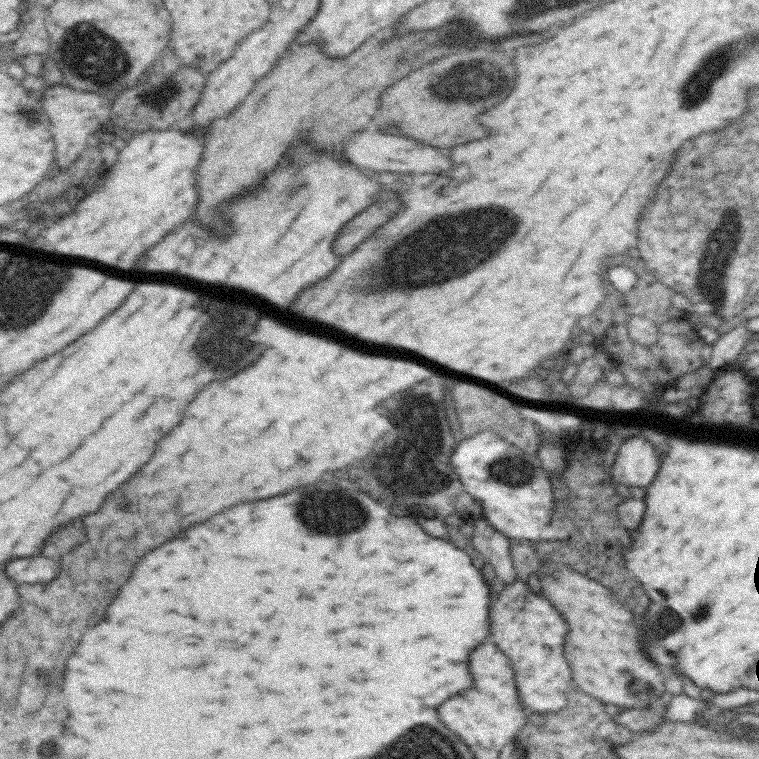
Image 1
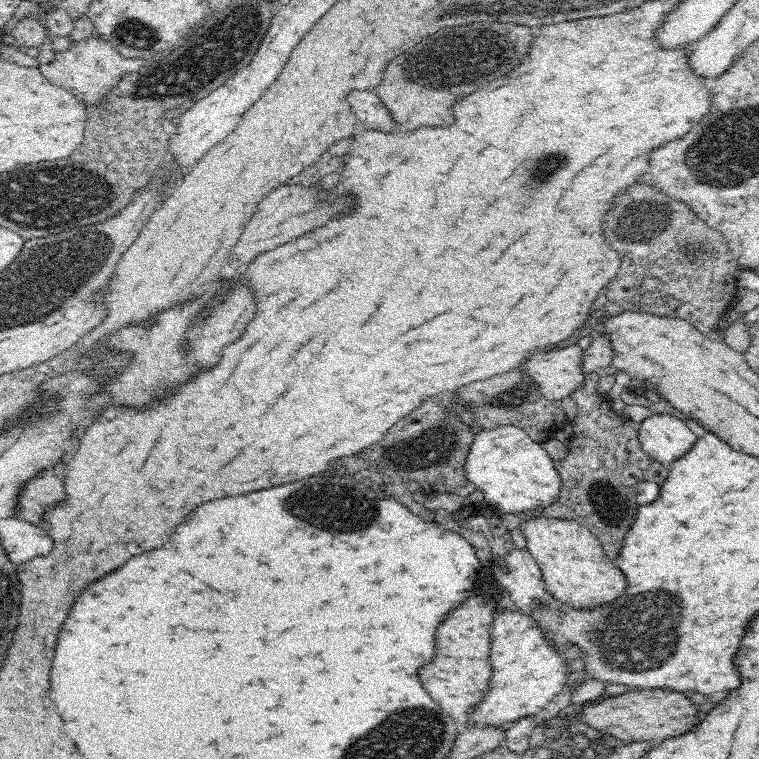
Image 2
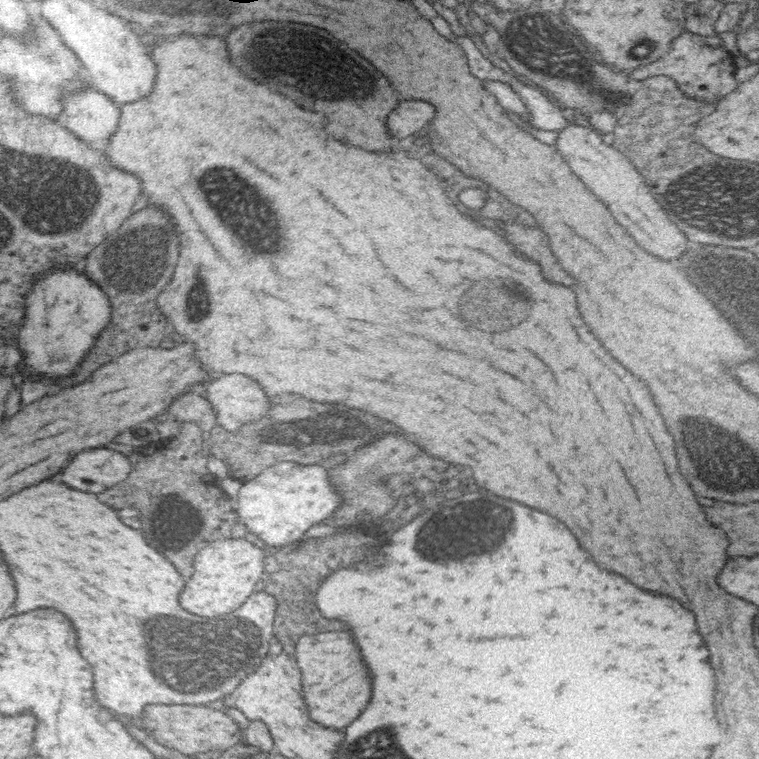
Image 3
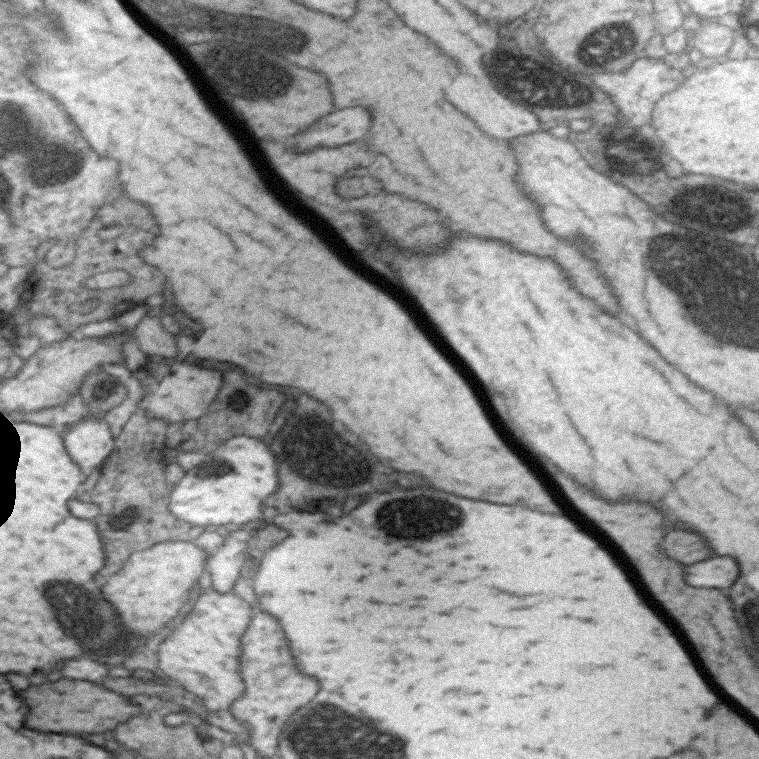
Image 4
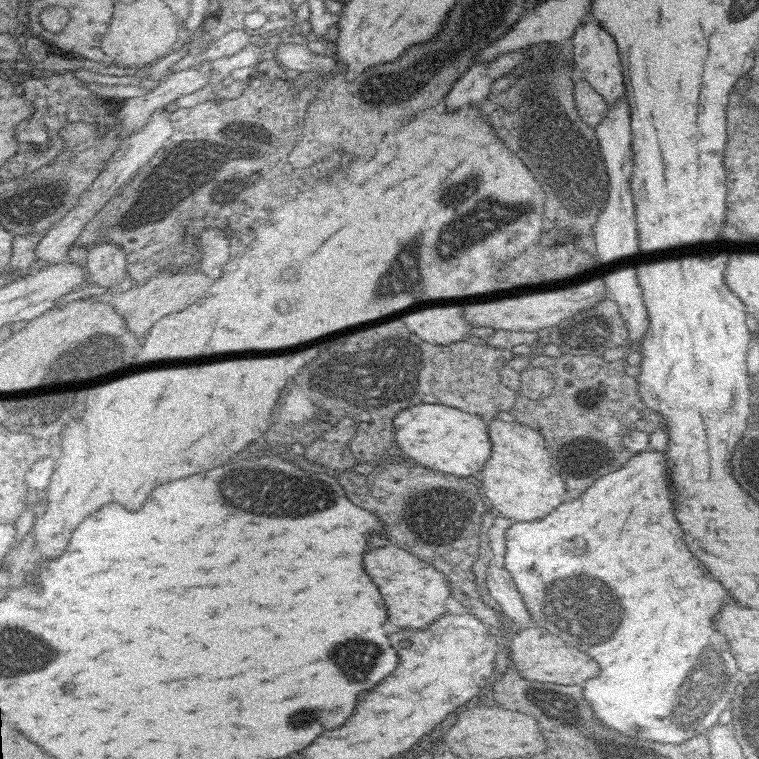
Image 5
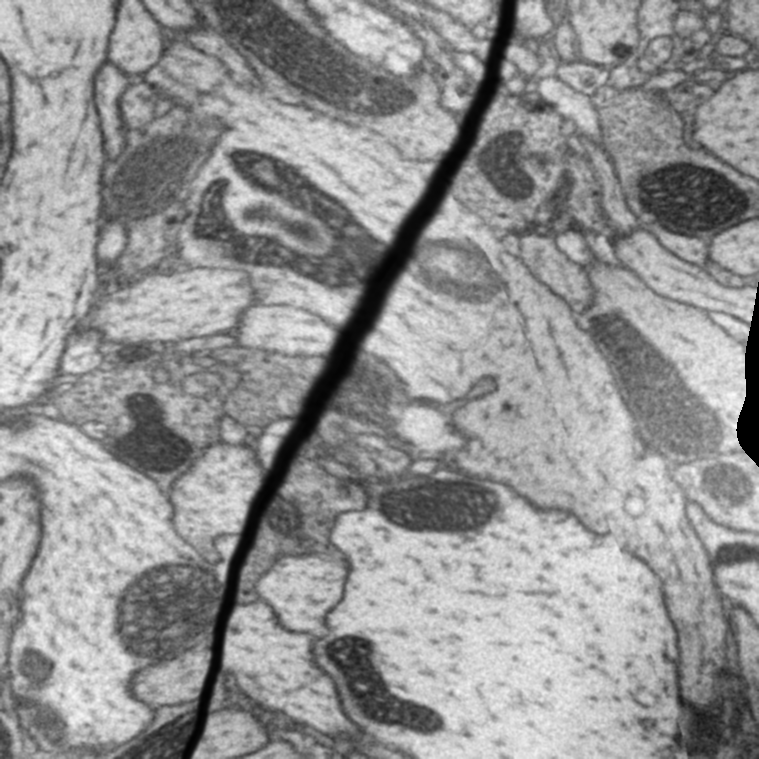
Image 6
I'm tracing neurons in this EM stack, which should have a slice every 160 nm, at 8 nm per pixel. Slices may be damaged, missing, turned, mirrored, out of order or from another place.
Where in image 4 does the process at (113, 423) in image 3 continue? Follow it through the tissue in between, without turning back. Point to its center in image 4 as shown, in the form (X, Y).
(56, 369)

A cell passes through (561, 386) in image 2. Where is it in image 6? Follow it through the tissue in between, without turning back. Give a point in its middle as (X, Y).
(289, 331)

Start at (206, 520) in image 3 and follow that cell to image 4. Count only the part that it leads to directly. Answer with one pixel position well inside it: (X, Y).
(131, 493)

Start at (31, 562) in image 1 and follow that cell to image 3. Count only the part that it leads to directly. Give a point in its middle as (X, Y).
(748, 579)

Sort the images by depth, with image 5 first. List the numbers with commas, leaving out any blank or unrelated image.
5, 6, 3, 2, 4, 1

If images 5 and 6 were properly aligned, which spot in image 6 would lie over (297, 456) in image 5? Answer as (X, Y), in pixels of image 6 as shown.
(439, 478)

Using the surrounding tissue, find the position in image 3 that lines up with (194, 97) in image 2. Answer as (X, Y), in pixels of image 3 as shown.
(583, 113)

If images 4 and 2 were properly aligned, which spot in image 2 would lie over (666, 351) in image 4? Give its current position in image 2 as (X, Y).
(97, 325)

